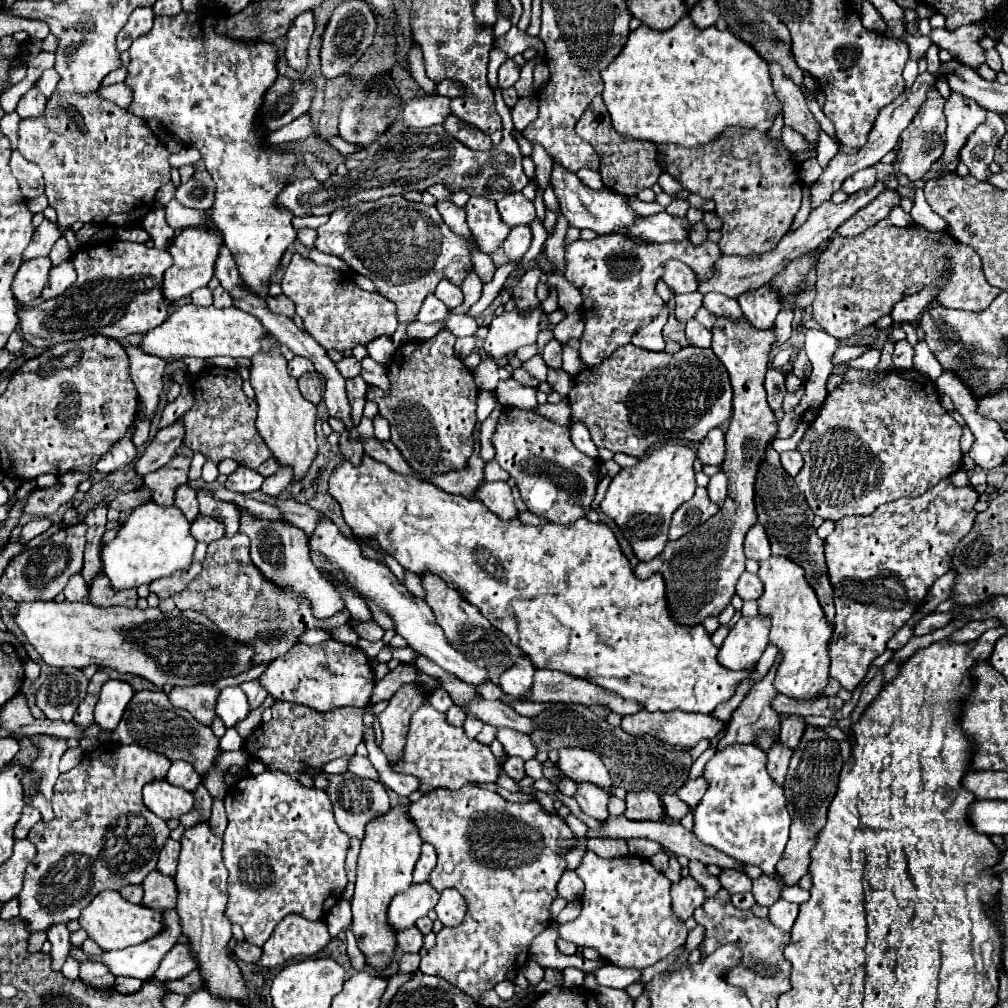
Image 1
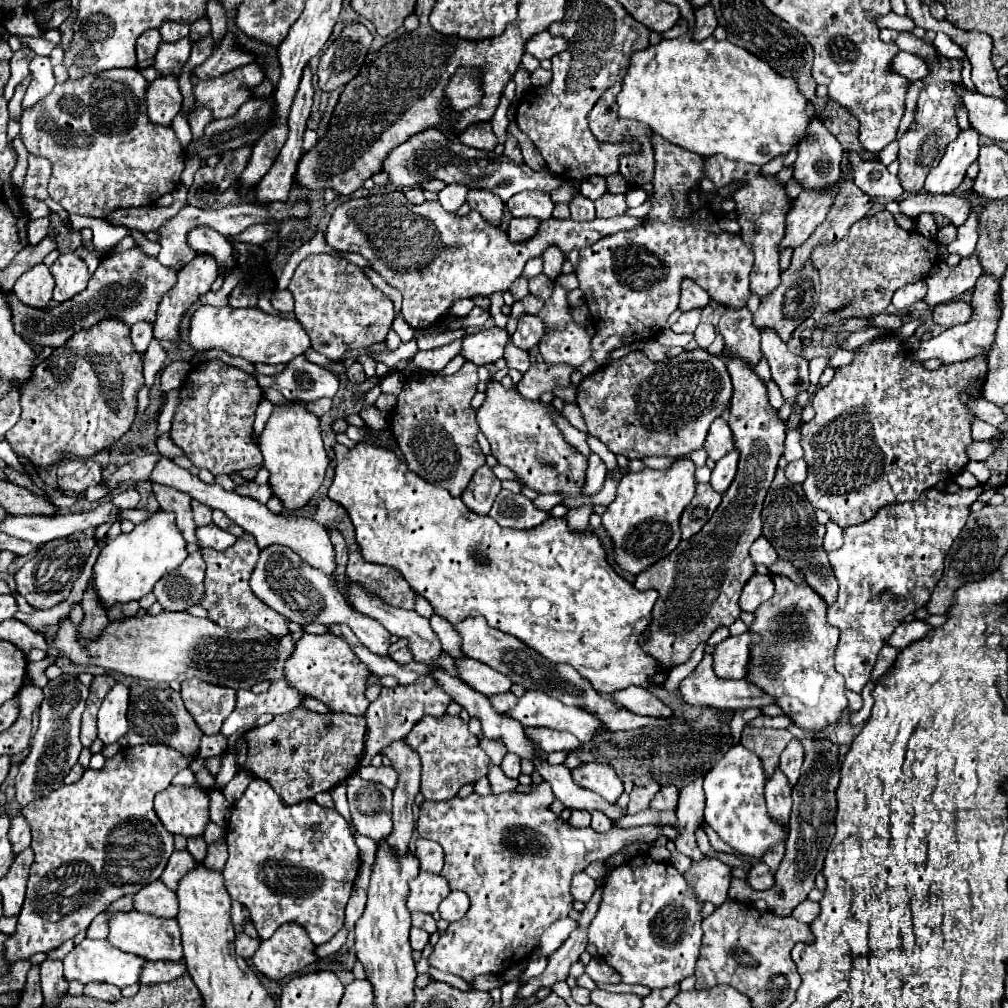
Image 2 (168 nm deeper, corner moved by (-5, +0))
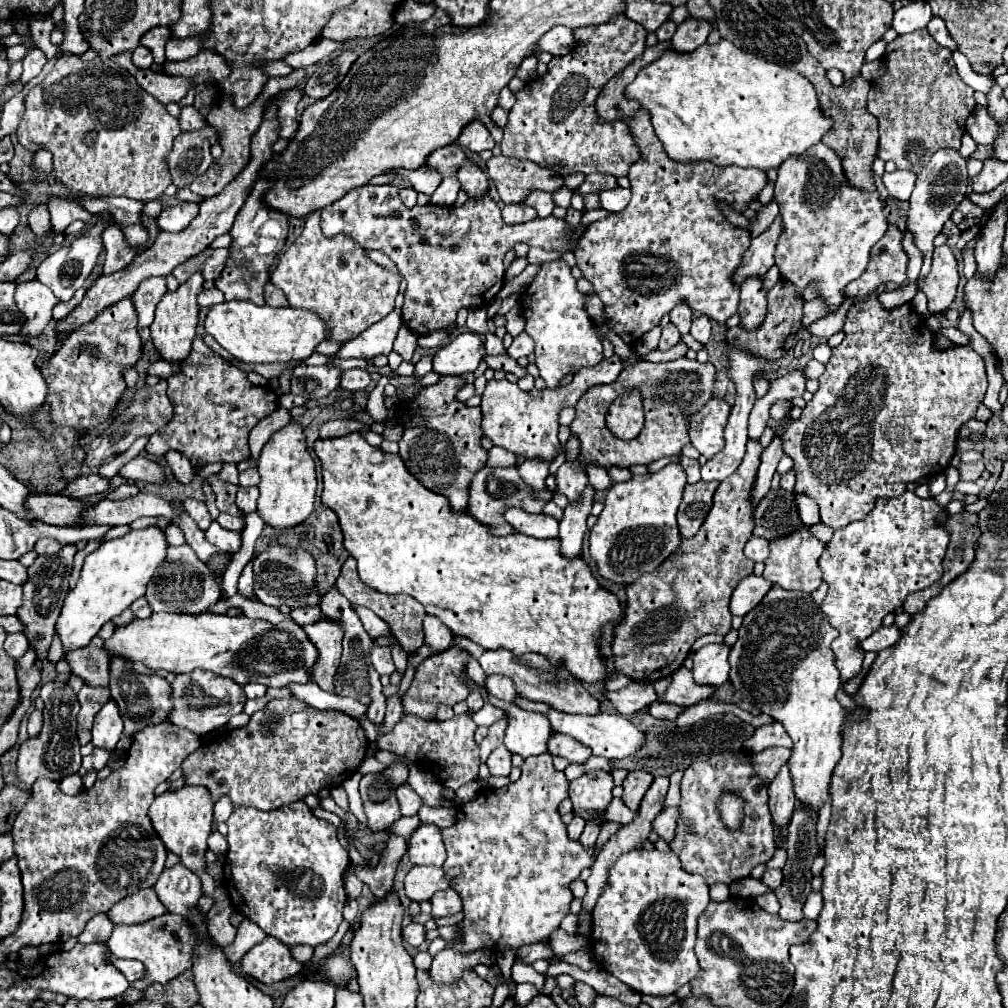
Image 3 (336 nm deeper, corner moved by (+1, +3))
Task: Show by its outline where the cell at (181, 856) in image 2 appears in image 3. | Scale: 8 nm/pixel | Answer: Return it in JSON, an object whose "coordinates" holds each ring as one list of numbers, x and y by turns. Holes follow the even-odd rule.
{"coordinates":[[182,864,174,868,166,868,154,886,158,900,164,908,172,914,188,916,190,910,196,906,198,898,202,896,198,876,186,870]]}

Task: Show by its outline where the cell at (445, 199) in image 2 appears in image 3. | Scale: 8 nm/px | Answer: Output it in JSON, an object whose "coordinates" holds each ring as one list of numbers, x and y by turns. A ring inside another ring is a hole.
{"coordinates":[[448,176,448,178,442,180,442,184,438,186,438,190,432,194,430,202,432,202,432,204,440,204,440,206,442,206,442,204,454,204,458,192,460,192,460,182,458,182,458,178,456,178,456,176]]}

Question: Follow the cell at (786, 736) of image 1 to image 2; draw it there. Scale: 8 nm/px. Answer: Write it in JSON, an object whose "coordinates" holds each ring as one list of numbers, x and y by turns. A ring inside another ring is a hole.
{"coordinates":[[794,737,788,747,784,749,782,757,780,757,780,769,784,771,784,775,788,777,790,785,794,785,798,781,800,775,800,767,802,767,802,757,804,757,804,747,802,743]]}

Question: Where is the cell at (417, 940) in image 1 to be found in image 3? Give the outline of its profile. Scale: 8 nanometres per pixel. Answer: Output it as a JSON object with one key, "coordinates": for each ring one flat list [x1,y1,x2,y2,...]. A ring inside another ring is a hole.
{"coordinates":[[412,922,412,924,408,924,408,926,404,928,402,936,404,936,404,942,406,942,406,944,410,944,410,946,418,948,418,946,426,940,426,928,424,928,422,924]]}

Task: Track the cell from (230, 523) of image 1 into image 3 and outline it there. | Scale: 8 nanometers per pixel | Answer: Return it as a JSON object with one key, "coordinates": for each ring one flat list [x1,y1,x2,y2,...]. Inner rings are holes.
{"coordinates":[[220,514,218,516,218,524,224,526,226,530,234,530,234,532,242,532,246,522,242,516,232,516,232,514]]}

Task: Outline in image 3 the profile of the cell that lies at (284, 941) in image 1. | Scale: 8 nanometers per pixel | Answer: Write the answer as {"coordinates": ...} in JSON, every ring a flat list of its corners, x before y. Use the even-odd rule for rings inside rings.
{"coordinates":[[266,938,244,954,240,960,240,970,258,982,272,984,298,974,302,964,290,956,286,944,278,942,276,938]]}

